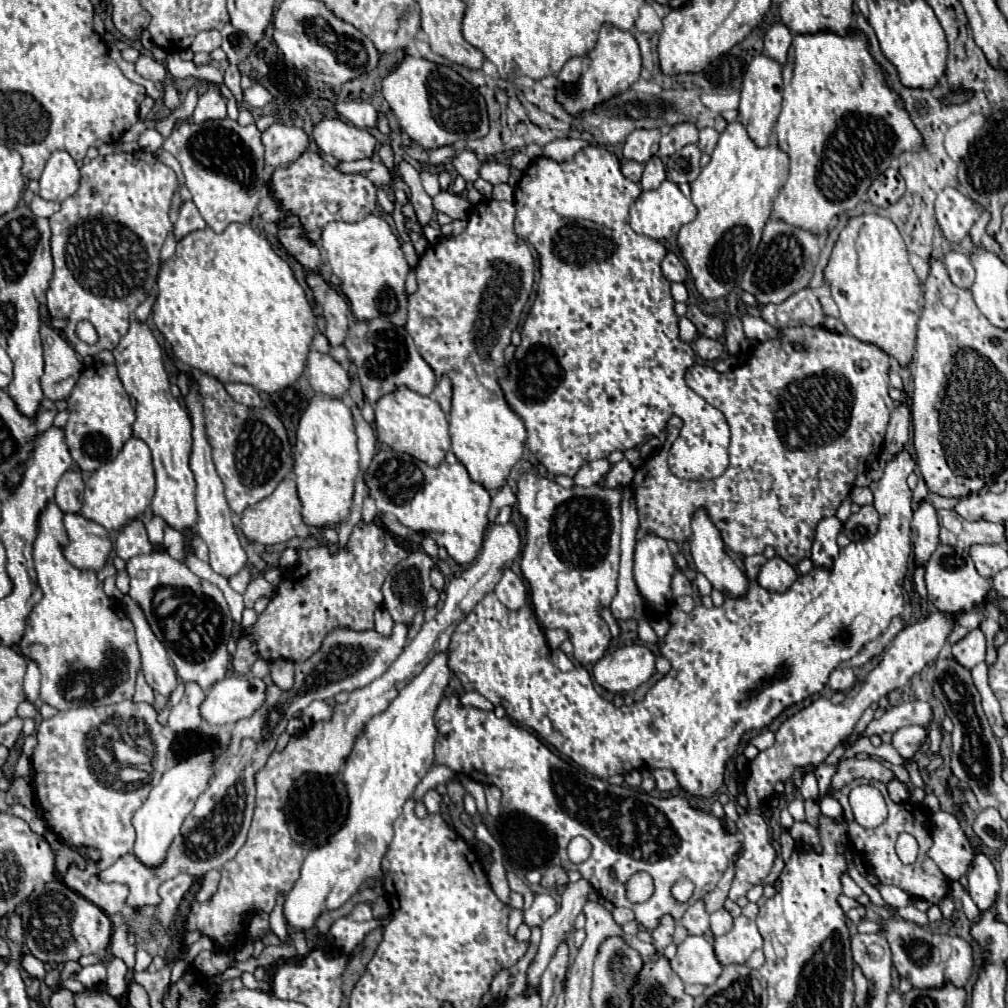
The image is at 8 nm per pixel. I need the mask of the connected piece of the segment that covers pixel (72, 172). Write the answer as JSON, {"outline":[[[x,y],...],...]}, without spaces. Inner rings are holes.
{"outline":[[[53,152],[39,178],[39,196],[43,200],[63,202],[79,188],[79,168],[67,152]]]}

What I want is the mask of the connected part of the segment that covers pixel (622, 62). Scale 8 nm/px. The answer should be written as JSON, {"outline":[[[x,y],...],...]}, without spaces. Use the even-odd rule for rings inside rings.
{"outline":[[[603,24],[599,32],[597,46],[581,58],[571,58],[557,74],[557,100],[567,112],[589,110],[595,104],[611,98],[615,92],[627,90],[639,80],[641,74],[641,54],[639,44],[631,32],[623,32],[611,24]]]}

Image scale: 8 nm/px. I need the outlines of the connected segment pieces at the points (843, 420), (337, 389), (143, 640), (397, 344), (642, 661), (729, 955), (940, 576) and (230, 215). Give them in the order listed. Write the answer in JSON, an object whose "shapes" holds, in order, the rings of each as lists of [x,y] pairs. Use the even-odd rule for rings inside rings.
{"shapes":[[[[787,326],[787,328],[781,328],[779,330],[779,336],[777,338],[769,338],[765,342],[759,342],[749,358],[745,360],[745,364],[721,374],[717,370],[713,370],[711,366],[691,366],[687,372],[685,372],[685,382],[687,386],[697,392],[701,398],[705,398],[711,406],[715,406],[717,410],[721,410],[727,418],[727,424],[731,428],[731,444],[729,444],[729,466],[725,470],[723,476],[715,478],[715,480],[683,480],[683,478],[677,478],[671,470],[669,470],[669,464],[667,464],[667,454],[669,454],[669,446],[675,442],[675,438],[679,436],[679,430],[682,427],[682,421],[679,418],[671,418],[667,422],[667,440],[661,448],[661,452],[651,458],[649,462],[643,462],[637,470],[635,470],[635,478],[633,478],[633,492],[635,492],[635,498],[637,498],[637,510],[639,510],[639,524],[641,524],[641,532],[651,532],[651,534],[657,534],[665,540],[675,540],[675,542],[685,542],[689,540],[691,536],[691,516],[697,508],[705,508],[713,520],[713,524],[719,528],[721,532],[721,538],[725,542],[725,546],[737,554],[743,554],[743,556],[751,556],[751,554],[763,554],[765,546],[773,546],[777,550],[777,554],[781,558],[785,558],[789,564],[797,566],[803,558],[809,558],[811,556],[811,544],[815,540],[815,528],[817,528],[817,522],[825,516],[833,516],[839,508],[839,504],[849,496],[849,490],[853,488],[853,482],[855,482],[855,476],[859,472],[865,472],[869,470],[869,466],[877,460],[879,452],[881,452],[881,446],[883,446],[883,438],[885,438],[885,430],[887,430],[887,424],[889,424],[889,416],[891,416],[891,410],[895,406],[899,406],[899,402],[891,400],[887,390],[889,390],[889,356],[879,350],[879,346],[875,344],[867,344],[867,342],[861,342],[857,340],[855,336],[851,334],[837,334],[837,332],[831,332],[827,330],[825,326]],[[795,344],[801,344],[803,350],[795,350]]],[[[311,350],[305,370],[309,374],[309,382],[311,382],[313,390],[319,394],[341,398],[343,392],[347,392],[347,388],[349,388],[347,372],[329,354]]],[[[129,596],[123,598],[123,608],[135,624],[137,644],[139,644],[139,652],[141,652],[141,668],[143,668],[147,684],[161,696],[169,698],[177,686],[177,674],[175,674],[175,668],[167,656],[165,646],[151,632],[149,624],[143,618],[141,608]]],[[[373,318],[373,320],[355,320],[353,326],[347,330],[345,348],[349,352],[349,360],[357,366],[357,376],[361,380],[363,392],[371,404],[375,404],[381,396],[393,392],[397,386],[407,386],[423,396],[429,396],[437,384],[435,372],[431,366],[421,358],[417,352],[413,338],[407,334],[405,328],[395,326],[387,320]]],[[[621,646],[593,666],[593,680],[609,692],[633,692],[655,674],[655,654],[647,646]]],[[[747,916],[735,918],[733,930],[715,938],[715,954],[723,966],[743,964],[759,948],[763,948],[763,936],[759,934],[755,920]]],[[[939,544],[935,554],[931,554],[931,558],[925,566],[925,582],[927,582],[929,600],[935,604],[937,610],[941,610],[945,614],[953,614],[953,612],[959,612],[959,610],[961,612],[973,610],[989,594],[989,580],[977,574],[969,552],[963,550],[963,548],[945,546],[945,544]]],[[[231,118],[203,124],[183,122],[163,142],[163,148],[181,162],[187,188],[207,226],[215,232],[223,232],[231,222],[245,224],[251,220],[253,210],[265,192],[265,180],[269,178],[269,168],[263,160],[261,134],[255,124],[241,126]]]]}

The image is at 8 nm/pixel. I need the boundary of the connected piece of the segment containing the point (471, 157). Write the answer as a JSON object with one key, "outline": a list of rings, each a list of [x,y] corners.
{"outline":[[[463,150],[461,154],[457,154],[453,158],[453,166],[455,170],[467,180],[467,182],[475,182],[479,178],[479,160],[471,150]]]}

